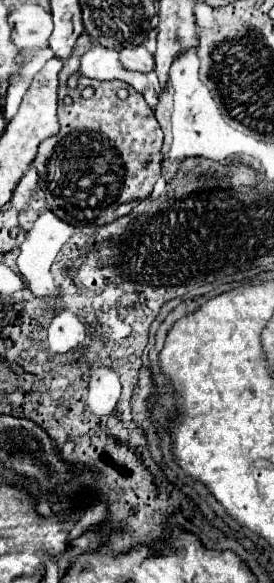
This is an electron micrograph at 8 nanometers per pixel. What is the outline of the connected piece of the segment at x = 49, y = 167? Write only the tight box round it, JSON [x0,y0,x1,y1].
[33,30,163,226]

